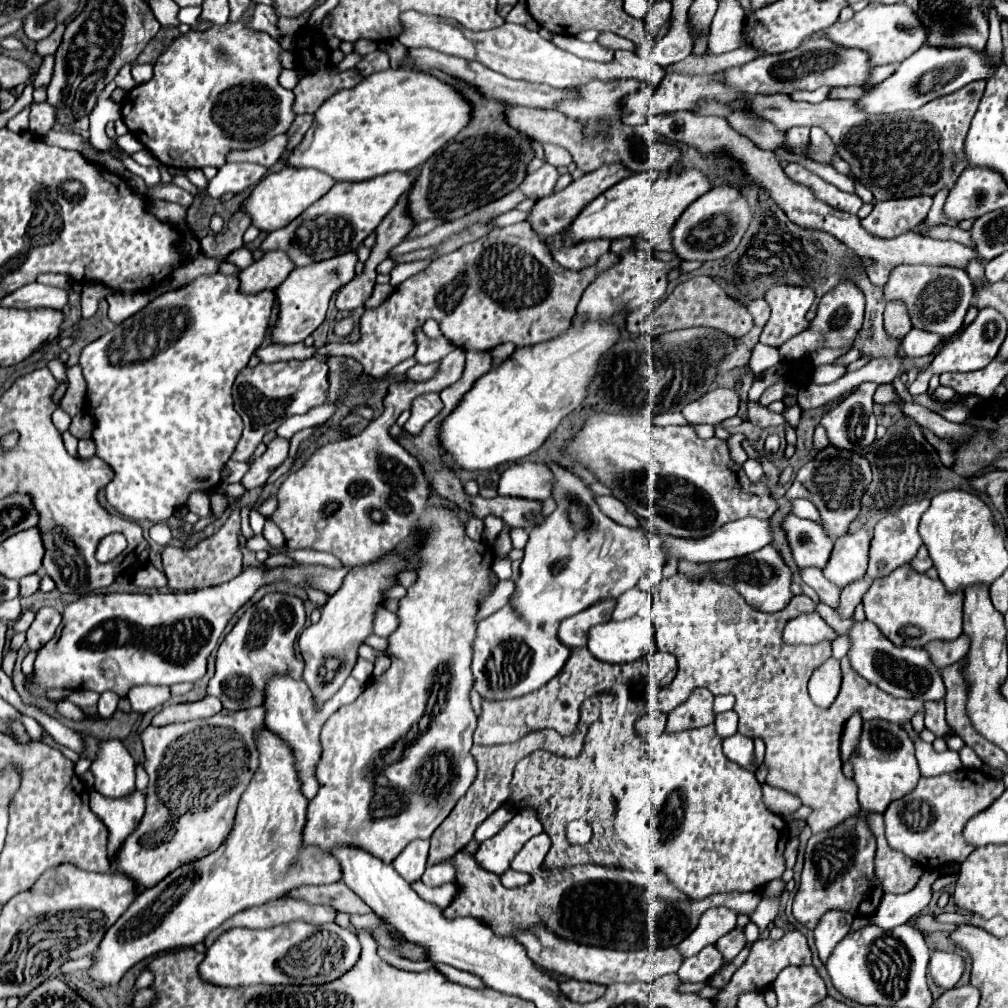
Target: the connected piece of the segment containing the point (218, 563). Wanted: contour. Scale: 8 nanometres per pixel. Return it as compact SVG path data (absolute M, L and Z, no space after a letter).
M240 498L230 501L230 516L224 526L218 530L216 538L202 540L194 548L174 548L166 546L162 552L164 572L168 576L168 586L172 590L198 590L208 586L218 586L242 572L242 554L238 550L238 530L240 530Z

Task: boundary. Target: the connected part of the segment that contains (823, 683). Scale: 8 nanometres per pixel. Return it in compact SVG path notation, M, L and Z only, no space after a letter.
M828 658L822 666L818 666L810 678L808 690L812 702L824 702L832 704L840 690L840 662L834 658Z

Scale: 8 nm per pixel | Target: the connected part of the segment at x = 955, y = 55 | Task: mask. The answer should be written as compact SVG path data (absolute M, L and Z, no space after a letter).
M922 46L904 62L900 62L898 70L886 78L884 82L864 90L864 94L854 102L858 110L868 114L894 114L900 110L918 110L930 100L952 94L958 88L966 86L974 80L986 80L992 76L996 68L992 68L982 52L968 52L968 48L928 48Z

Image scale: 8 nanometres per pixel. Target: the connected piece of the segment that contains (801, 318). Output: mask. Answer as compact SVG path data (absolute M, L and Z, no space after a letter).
M774 282L766 292L766 302L772 308L772 316L762 330L760 342L768 346L780 346L788 338L802 332L808 324L806 312L812 306L816 294L812 288Z

